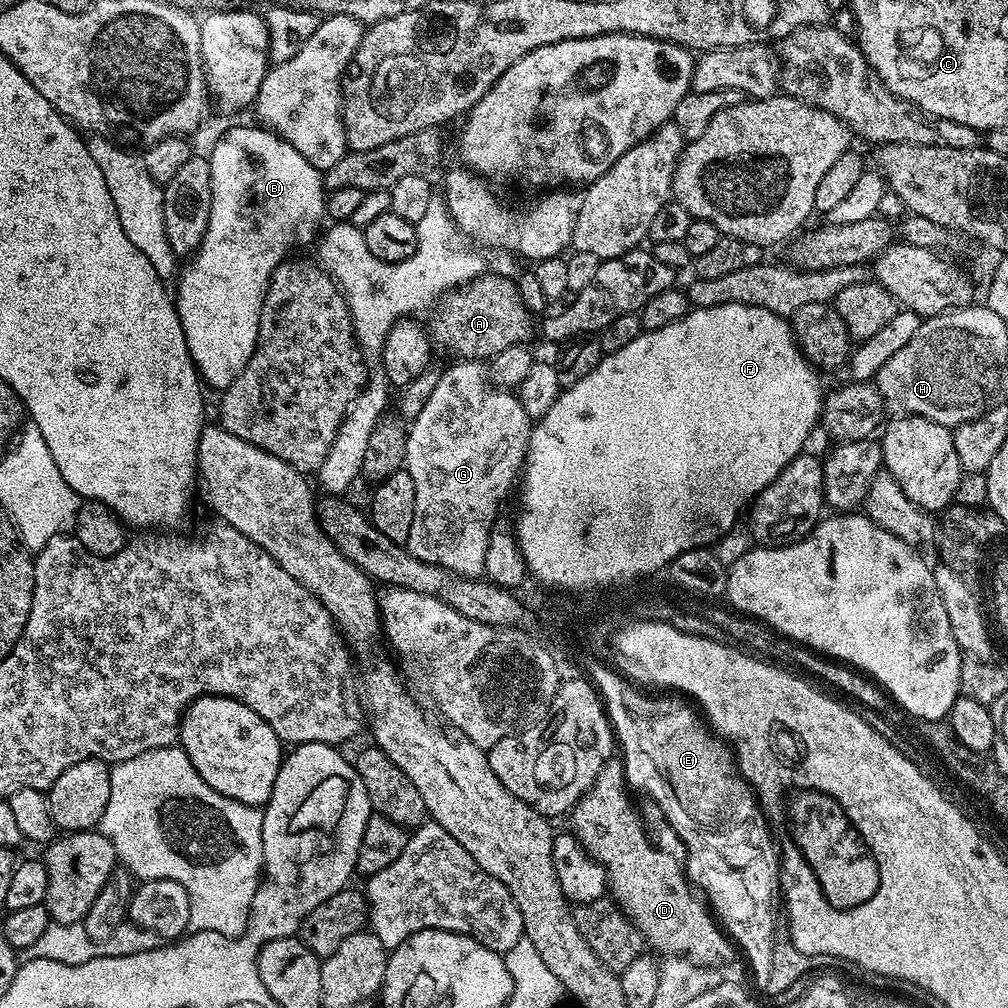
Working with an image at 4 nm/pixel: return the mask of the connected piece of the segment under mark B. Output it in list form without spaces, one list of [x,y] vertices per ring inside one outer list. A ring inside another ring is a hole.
[[[263,127],[256,128],[232,128],[210,151],[210,159],[212,161],[212,205],[210,206],[210,222],[206,226],[206,234],[202,238],[200,247],[196,249],[194,255],[187,261],[188,264],[179,269],[178,279],[175,281],[176,292],[174,288],[174,303],[176,305],[176,313],[182,322],[182,330],[186,338],[186,346],[188,353],[191,354],[192,360],[196,364],[196,371],[199,372],[201,381],[209,389],[217,388],[223,390],[231,386],[234,378],[238,378],[238,374],[242,374],[242,370],[246,370],[246,362],[250,362],[250,354],[254,354],[254,346],[258,342],[258,322],[262,314],[262,306],[264,305],[264,295],[268,289],[268,283],[272,277],[272,271],[275,270],[281,262],[289,255],[288,252],[295,244],[308,244],[317,239],[318,233],[321,231],[320,219],[323,221],[326,216],[326,180],[322,175],[321,169],[310,166],[310,162],[306,162],[306,158],[302,158],[302,154],[298,154],[298,150],[294,150],[292,144],[288,144],[285,140],[280,139],[275,132]]]

